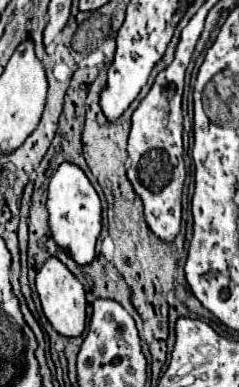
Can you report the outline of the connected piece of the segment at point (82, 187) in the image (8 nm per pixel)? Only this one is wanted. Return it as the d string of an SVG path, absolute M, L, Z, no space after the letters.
M62 162L48 186L48 212L50 212L50 230L58 246L68 250L68 254L76 260L76 264L84 266L94 260L94 244L102 230L102 204L100 198L84 174L72 162Z

